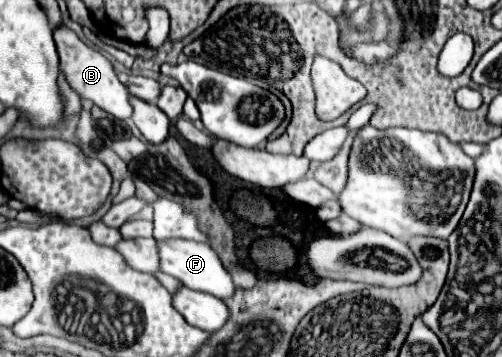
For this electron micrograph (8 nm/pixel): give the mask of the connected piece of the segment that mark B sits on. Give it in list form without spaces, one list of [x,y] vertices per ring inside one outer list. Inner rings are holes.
[[[64,25],[54,27],[54,41],[58,47],[58,55],[60,55],[60,71],[64,73],[68,85],[80,95],[80,99],[90,99],[94,105],[98,105],[106,113],[114,115],[116,119],[130,119],[130,115],[132,115],[132,107],[128,103],[130,93],[118,81],[114,69],[112,69],[112,63],[100,51],[94,51],[92,47],[82,43],[78,39],[78,35]]]

